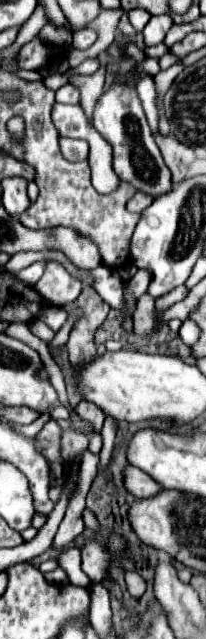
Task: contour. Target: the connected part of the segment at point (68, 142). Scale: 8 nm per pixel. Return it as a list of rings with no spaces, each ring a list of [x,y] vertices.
[[[62,137],[60,139],[60,149],[62,149],[62,155],[68,161],[86,161],[88,159],[88,143],[82,141],[82,139]]]

